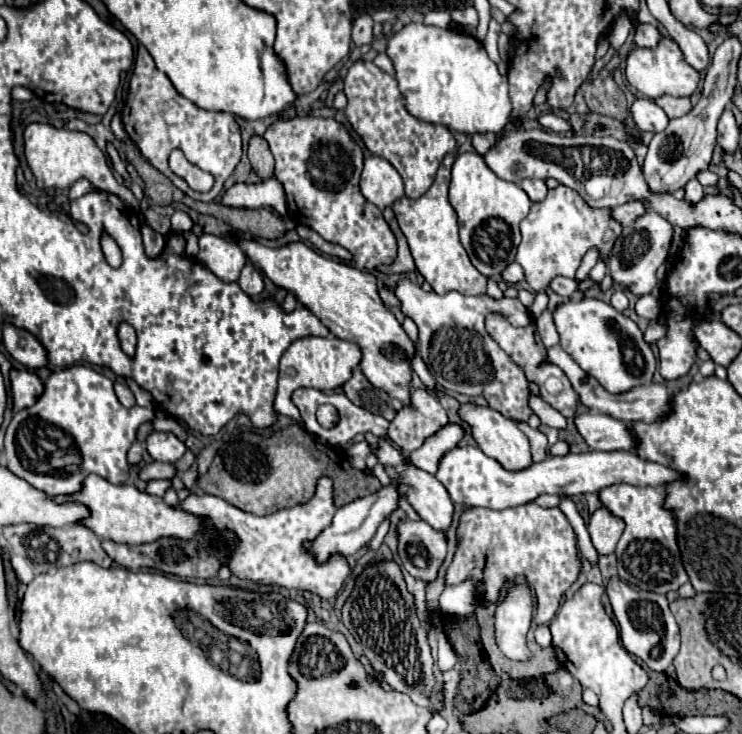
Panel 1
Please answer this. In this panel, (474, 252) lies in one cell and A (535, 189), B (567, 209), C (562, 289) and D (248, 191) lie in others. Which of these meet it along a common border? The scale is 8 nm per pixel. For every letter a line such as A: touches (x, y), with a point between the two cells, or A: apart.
A: touches (525, 192)
B: touches (520, 231)
C: apart
D: apart

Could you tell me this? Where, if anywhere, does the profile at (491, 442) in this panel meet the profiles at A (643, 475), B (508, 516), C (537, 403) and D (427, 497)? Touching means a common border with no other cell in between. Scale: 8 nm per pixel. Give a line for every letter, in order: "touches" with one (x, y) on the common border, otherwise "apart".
A: touches (500, 462)
B: apart
C: apart
D: apart

